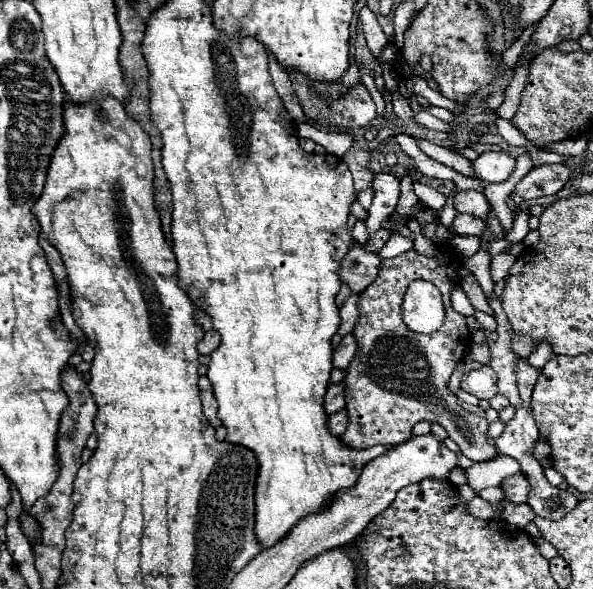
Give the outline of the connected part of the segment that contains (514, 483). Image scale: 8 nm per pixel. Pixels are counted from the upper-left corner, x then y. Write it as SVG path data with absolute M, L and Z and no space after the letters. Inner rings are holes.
M514 474L510 478L506 478L500 488L504 490L504 494L512 500L512 502L526 502L526 496L530 492L530 484L526 480L524 474Z

